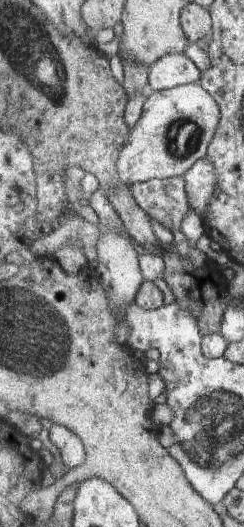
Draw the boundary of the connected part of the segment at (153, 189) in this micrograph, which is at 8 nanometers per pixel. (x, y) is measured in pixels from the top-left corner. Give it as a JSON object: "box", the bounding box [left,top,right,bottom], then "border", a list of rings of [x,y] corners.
{"box":[130,175,192,231],"border":[[[183,175],[137,182],[131,186],[130,194],[149,217],[169,231],[180,231],[192,210]]]}

